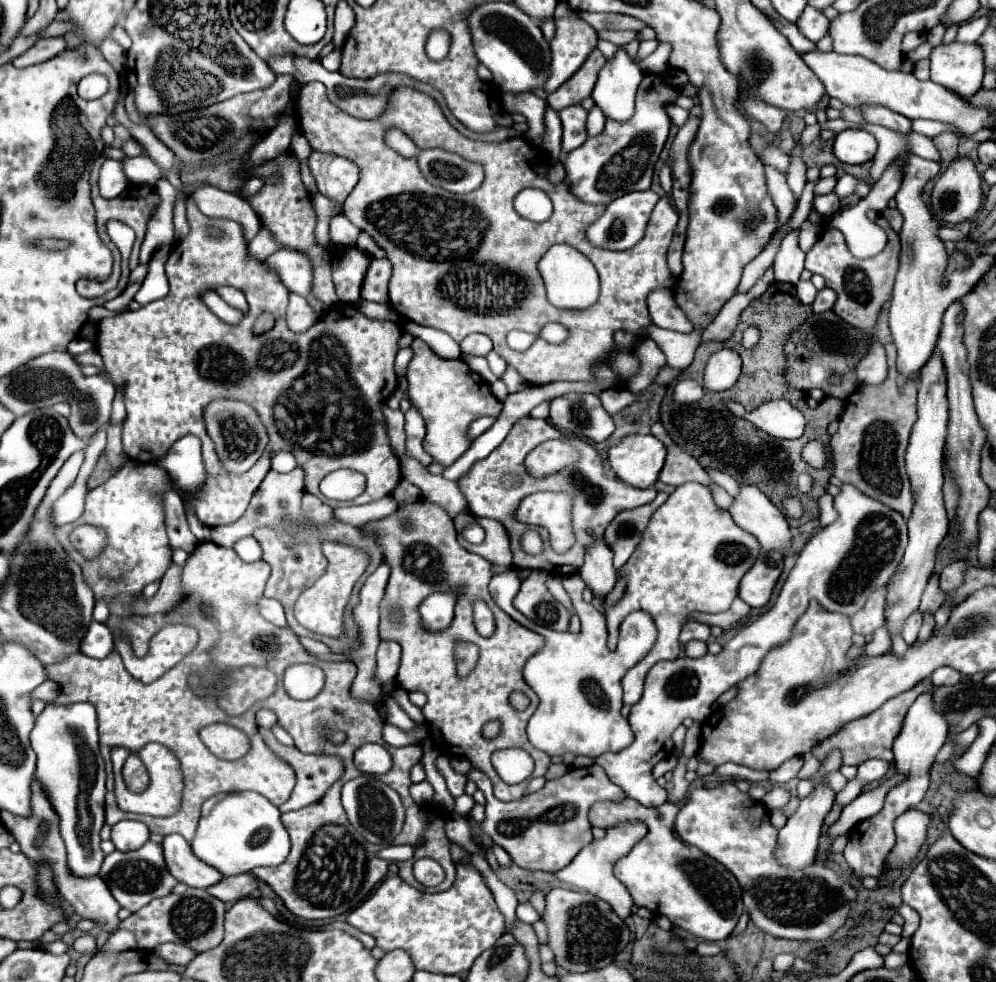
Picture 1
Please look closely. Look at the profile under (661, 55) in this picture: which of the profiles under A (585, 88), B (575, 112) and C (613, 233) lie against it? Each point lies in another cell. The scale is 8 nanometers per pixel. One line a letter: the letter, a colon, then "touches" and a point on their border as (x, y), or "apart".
A: apart
B: apart
C: apart

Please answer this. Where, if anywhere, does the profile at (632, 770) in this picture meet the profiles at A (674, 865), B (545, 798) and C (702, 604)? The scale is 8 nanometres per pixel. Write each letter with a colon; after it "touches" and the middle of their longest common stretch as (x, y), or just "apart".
A: touches (645, 805)
B: touches (610, 780)
C: touches (645, 677)

